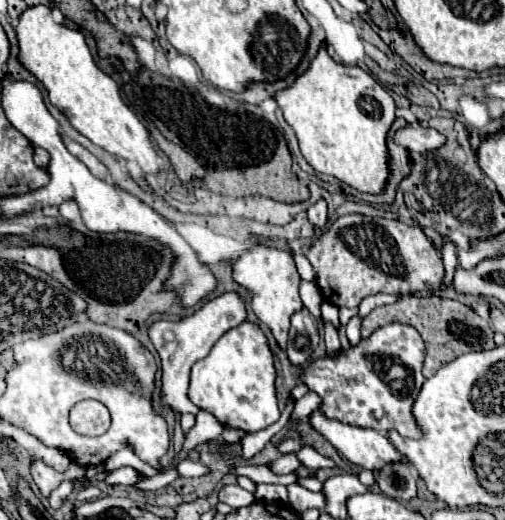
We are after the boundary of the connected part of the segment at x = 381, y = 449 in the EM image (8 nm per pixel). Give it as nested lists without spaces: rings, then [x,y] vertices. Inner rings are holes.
[[[313,411],[311,417],[309,417],[309,423],[315,431],[319,431],[327,441],[333,443],[333,447],[345,455],[351,463],[355,465],[361,465],[363,469],[369,469],[373,473],[379,473],[385,465],[393,465],[393,463],[405,463],[405,465],[411,465],[409,459],[405,455],[401,455],[395,445],[389,441],[389,437],[385,437],[383,433],[377,433],[373,429],[357,429],[357,427],[351,427],[351,425],[341,425],[339,421],[329,421],[327,417],[321,417],[321,413]]]

